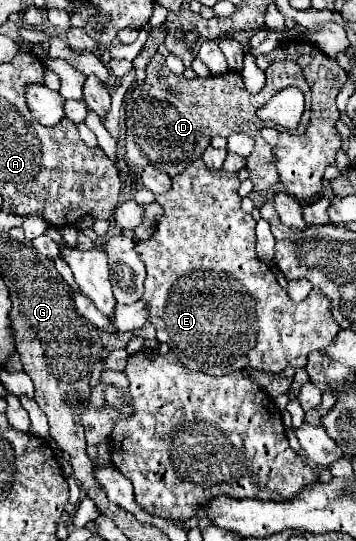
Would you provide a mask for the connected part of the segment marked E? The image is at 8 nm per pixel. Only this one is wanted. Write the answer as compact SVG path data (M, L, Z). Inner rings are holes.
M196 159L192 165L188 165L182 173L178 173L172 179L172 187L170 187L168 193L156 197L156 201L164 207L164 215L158 221L156 231L154 231L154 235L150 239L134 243L134 251L140 255L140 259L146 263L146 269L148 269L142 299L148 303L150 323L158 331L156 339L160 343L168 343L170 351L176 355L176 359L180 359L180 363L184 367L188 367L190 371L204 371L208 375L228 375L228 373L238 371L238 369L260 369L260 371L278 375L286 367L304 367L306 359L308 359L308 355L312 351L326 349L334 341L336 333L340 331L340 325L334 321L334 315L330 311L330 299L318 287L314 287L310 291L310 295L302 303L294 303L286 295L286 289L278 285L278 281L276 281L274 273L270 271L270 267L258 259L258 255L254 251L254 239L256 239L254 225L256 225L256 221L252 219L252 215L248 215L248 213L244 213L240 209L240 197L238 197L238 191L236 191L238 187L240 187L240 181L238 181L236 175L226 175L224 171L210 171L210 169L206 169L202 159Z

